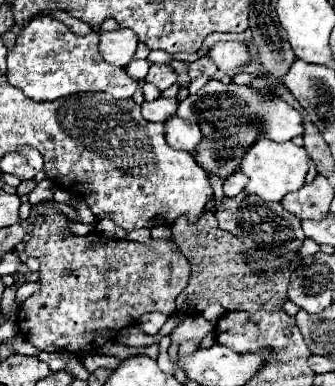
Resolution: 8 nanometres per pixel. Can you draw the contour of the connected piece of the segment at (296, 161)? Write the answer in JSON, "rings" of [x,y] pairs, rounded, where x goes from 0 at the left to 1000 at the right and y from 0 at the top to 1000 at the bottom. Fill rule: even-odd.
{"rings":[[[776,358],[752,378],[740,378],[716,420],[716,446],[740,461],[728,497],[758,503],[794,523],[836,523],[848,503],[884,497],[907,477],[907,461],[919,446],[919,415],[925,409],[901,378],[884,378],[872,368],[824,373],[812,363]]]}

